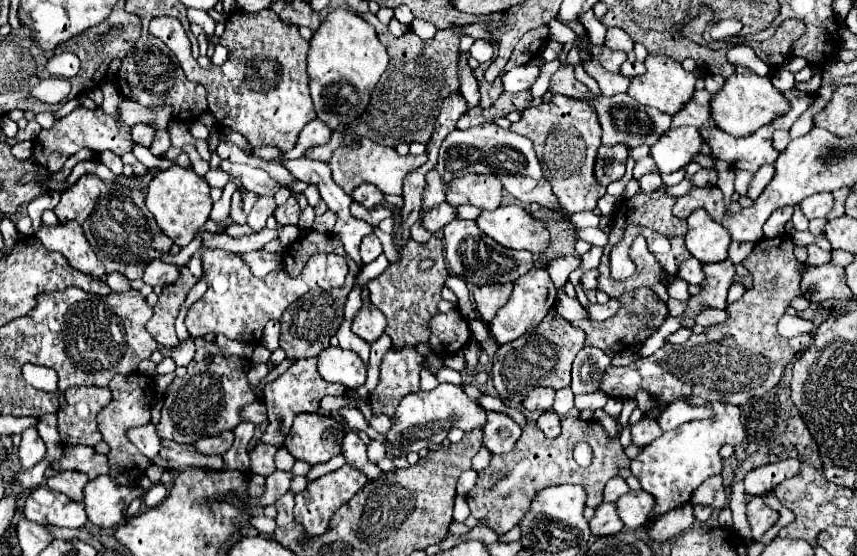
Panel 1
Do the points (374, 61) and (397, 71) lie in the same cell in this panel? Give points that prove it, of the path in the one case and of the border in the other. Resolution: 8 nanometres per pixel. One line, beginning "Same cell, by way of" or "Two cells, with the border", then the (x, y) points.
Two cells, with the border (348, 128), (368, 107), (372, 90), (374, 90), (376, 84), (379, 83), (380, 78), (387, 70), (389, 64), (388, 51), (380, 42), (379, 35)

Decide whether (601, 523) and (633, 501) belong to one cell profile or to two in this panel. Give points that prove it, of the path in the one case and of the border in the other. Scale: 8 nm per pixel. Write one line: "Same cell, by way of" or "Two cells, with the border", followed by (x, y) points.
Two cells, with the border (614, 503), (616, 505), (616, 512), (619, 514), (620, 520), (624, 523), (625, 529)

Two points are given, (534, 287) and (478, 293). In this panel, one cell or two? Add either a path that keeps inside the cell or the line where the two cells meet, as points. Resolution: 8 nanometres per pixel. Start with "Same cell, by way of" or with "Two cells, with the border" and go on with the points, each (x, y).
Two cells, with the border (489, 323), (491, 323), (496, 312), (499, 312), (499, 309), (503, 308), (504, 304), (510, 299), (513, 283)

